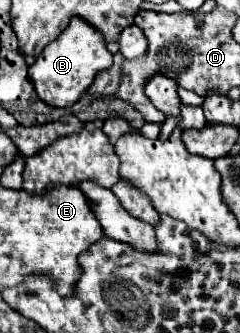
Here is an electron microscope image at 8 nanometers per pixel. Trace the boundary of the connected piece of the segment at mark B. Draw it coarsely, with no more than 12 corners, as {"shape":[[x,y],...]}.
{"shape":[[71,18],[29,66],[43,102],[71,106],[113,64],[103,36]]}

